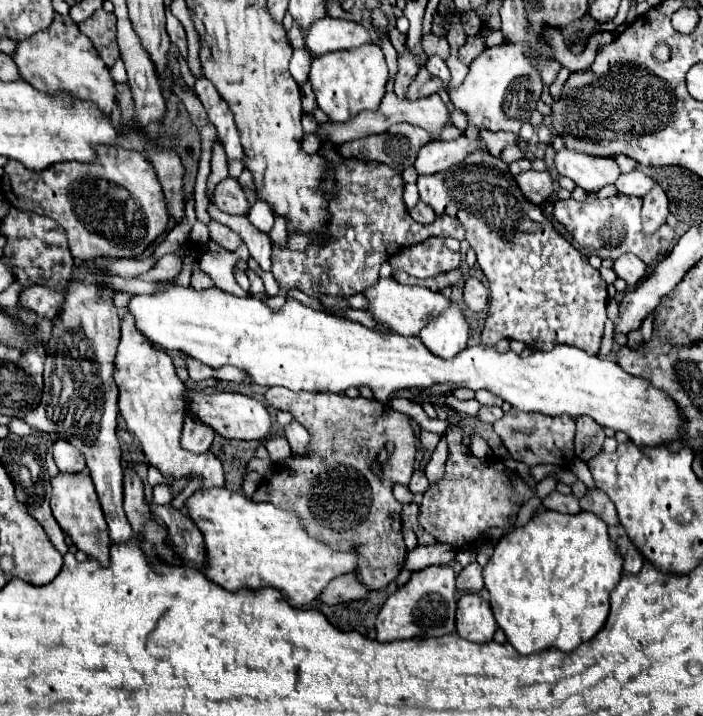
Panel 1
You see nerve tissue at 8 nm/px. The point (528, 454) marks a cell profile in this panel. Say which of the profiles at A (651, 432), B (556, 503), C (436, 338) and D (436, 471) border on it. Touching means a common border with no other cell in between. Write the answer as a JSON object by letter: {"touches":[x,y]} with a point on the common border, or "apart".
{"A":{"touches":[544,413]},"B":"apart","C":"apart","D":"apart"}

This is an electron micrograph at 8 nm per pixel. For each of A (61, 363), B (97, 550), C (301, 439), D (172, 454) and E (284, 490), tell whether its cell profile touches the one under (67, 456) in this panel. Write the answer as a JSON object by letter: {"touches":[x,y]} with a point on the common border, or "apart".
{"A":{"touches":[76,447]},"B":{"touches":[72,472]},"C":"apart","D":"apart","E":"apart"}

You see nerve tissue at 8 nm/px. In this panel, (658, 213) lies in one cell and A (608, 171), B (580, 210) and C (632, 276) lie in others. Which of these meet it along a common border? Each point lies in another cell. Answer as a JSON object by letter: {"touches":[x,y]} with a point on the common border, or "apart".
{"A":"apart","B":{"touches":[643,225]},"C":"apart"}

